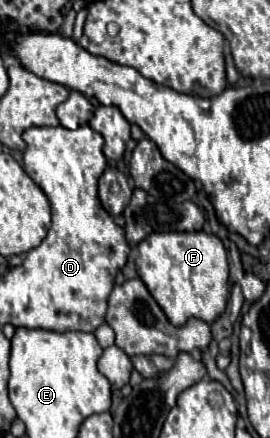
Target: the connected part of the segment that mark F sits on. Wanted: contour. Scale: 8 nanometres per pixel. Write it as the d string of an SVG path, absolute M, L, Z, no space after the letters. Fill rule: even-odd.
M204 231L152 233L138 243L138 277L172 325L186 325L192 317L210 325L224 313L230 297L228 264L222 241Z

